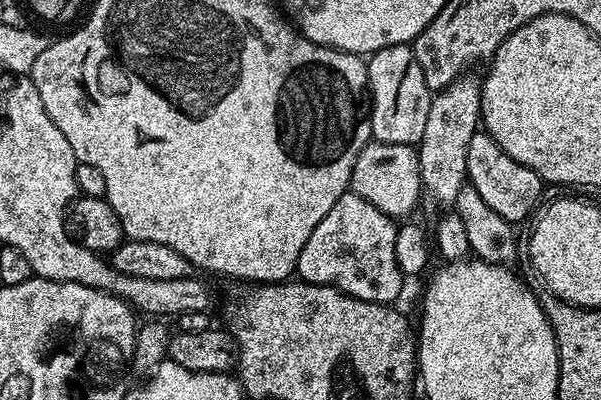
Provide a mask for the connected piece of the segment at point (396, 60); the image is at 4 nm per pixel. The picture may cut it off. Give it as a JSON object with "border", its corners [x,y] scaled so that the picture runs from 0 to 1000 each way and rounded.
{"border":[[[667,108],[624,128],[614,140],[609,180],[616,195],[616,333],[631,358],[679,358],[694,363],[702,350],[705,313],[712,303],[712,273],[719,230],[705,203],[705,173],[692,153],[687,115]]]}

